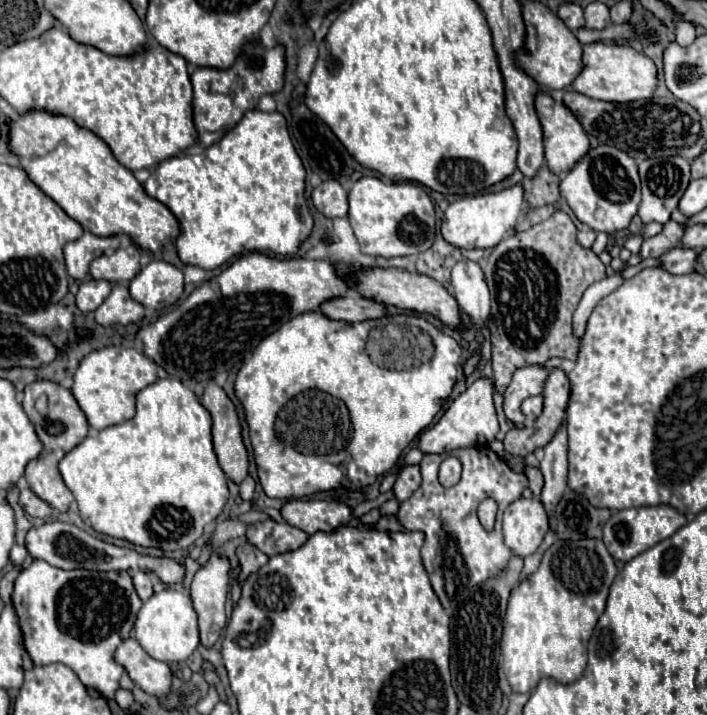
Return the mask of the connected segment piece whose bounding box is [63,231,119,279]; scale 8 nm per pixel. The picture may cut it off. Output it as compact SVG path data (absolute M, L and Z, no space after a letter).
M85 231L79 239L67 243L63 247L65 253L65 263L67 263L67 271L73 279L85 279L89 273L89 265L91 261L99 255L93 249L95 247L103 247L99 249L101 253L107 251L107 247L119 247L119 237L97 237L89 231Z

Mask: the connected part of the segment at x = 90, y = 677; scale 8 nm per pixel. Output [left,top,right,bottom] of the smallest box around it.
[13,561,143,699]

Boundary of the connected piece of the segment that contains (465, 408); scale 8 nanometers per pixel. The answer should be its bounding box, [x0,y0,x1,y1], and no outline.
[417,377,499,453]

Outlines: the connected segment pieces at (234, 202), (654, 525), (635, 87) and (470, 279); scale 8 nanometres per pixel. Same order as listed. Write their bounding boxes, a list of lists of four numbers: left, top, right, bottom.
[[143,111,313,269],[603,505,687,561],[571,43,657,103],[451,259,489,325]]

